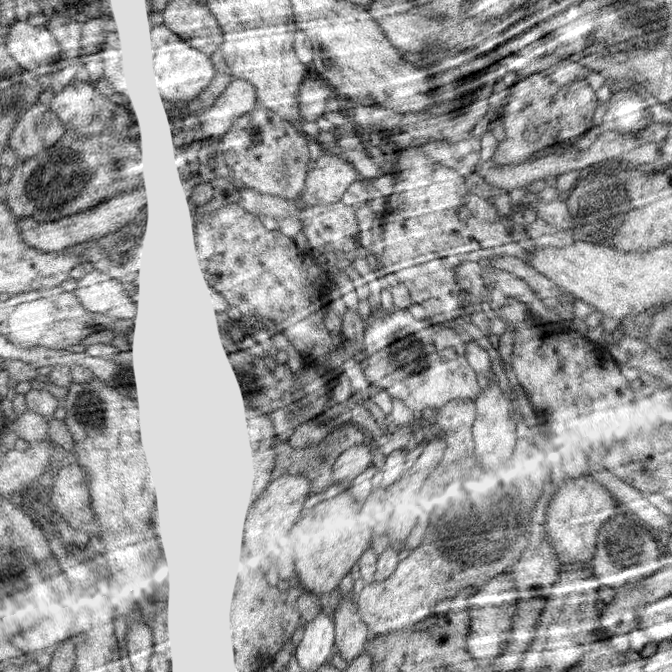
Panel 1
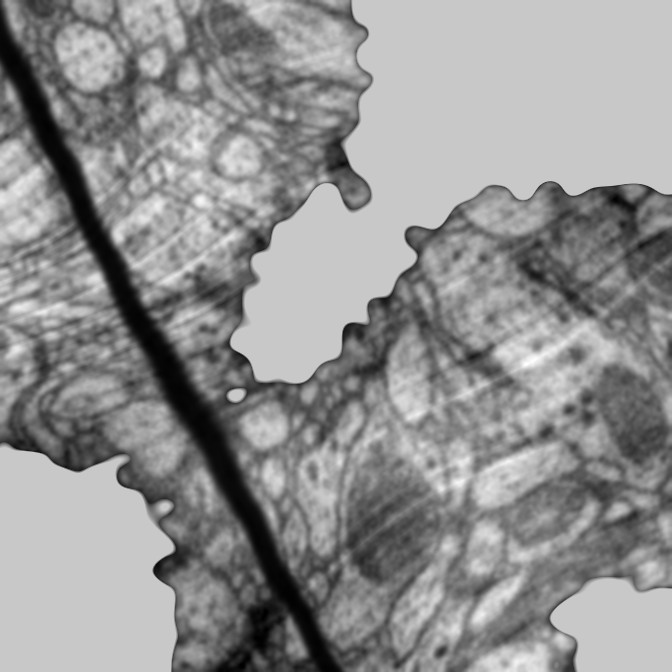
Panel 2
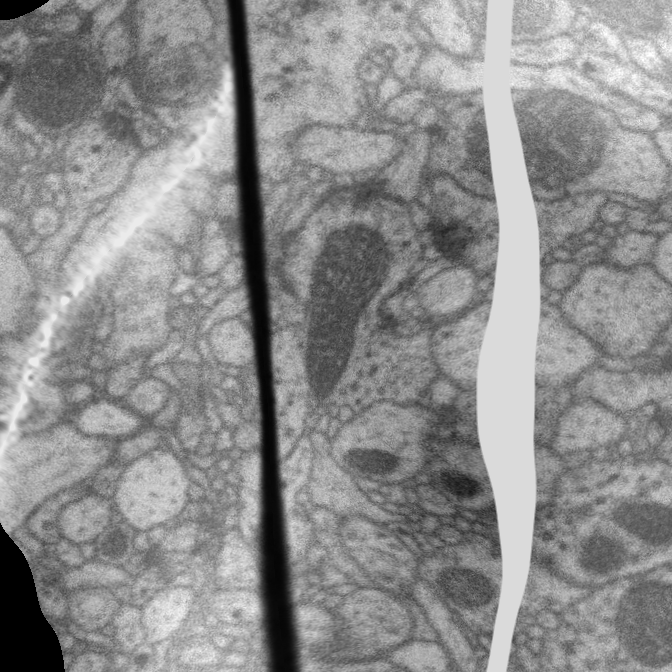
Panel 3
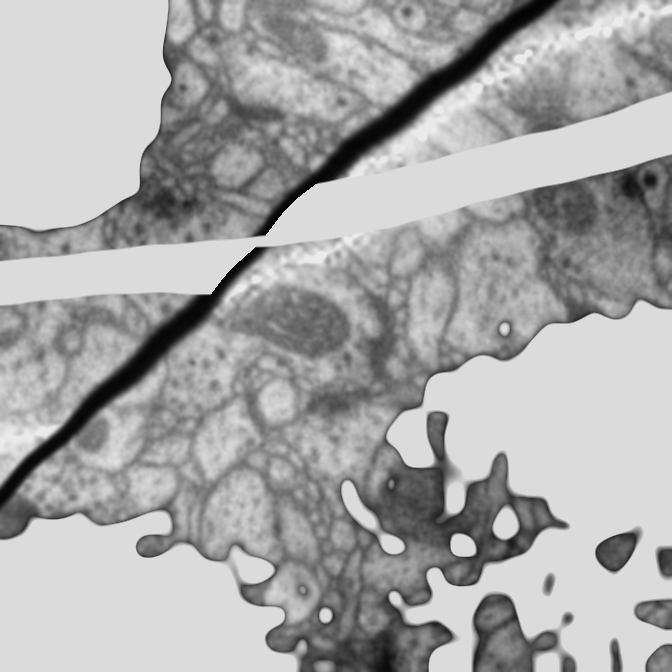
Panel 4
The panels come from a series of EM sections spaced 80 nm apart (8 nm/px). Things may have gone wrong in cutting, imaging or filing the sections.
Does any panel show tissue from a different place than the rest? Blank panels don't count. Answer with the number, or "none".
none

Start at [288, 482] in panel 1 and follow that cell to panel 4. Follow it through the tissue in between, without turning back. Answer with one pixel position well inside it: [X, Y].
[223, 438]

